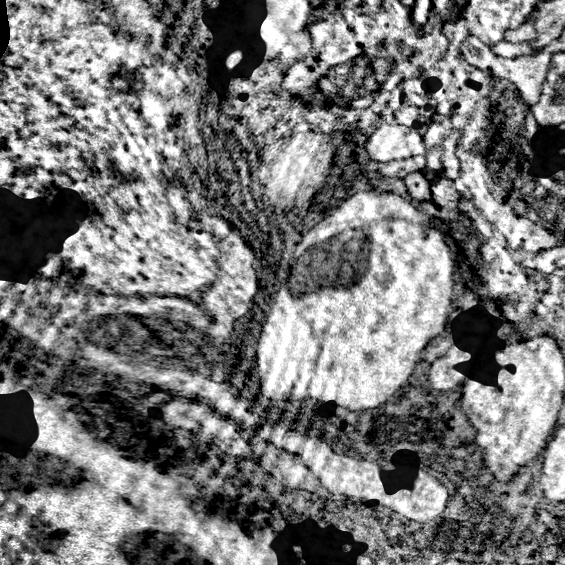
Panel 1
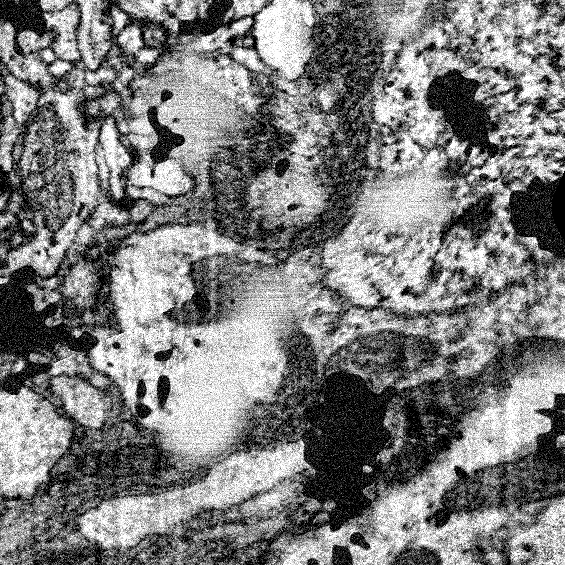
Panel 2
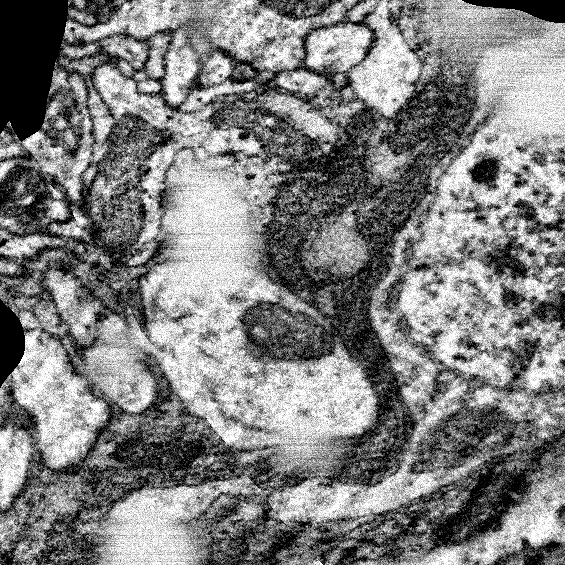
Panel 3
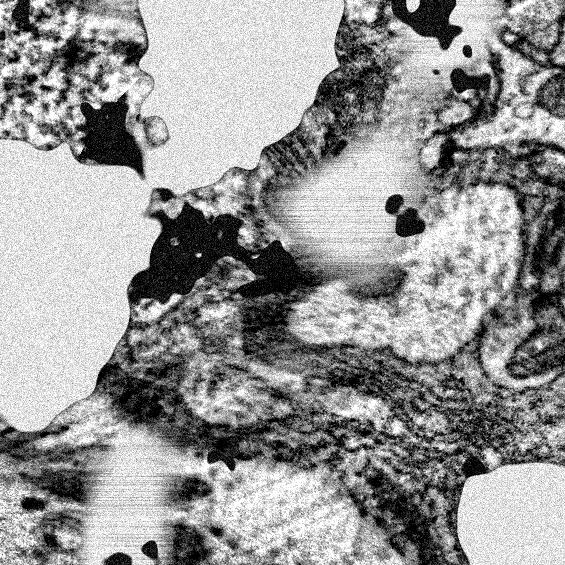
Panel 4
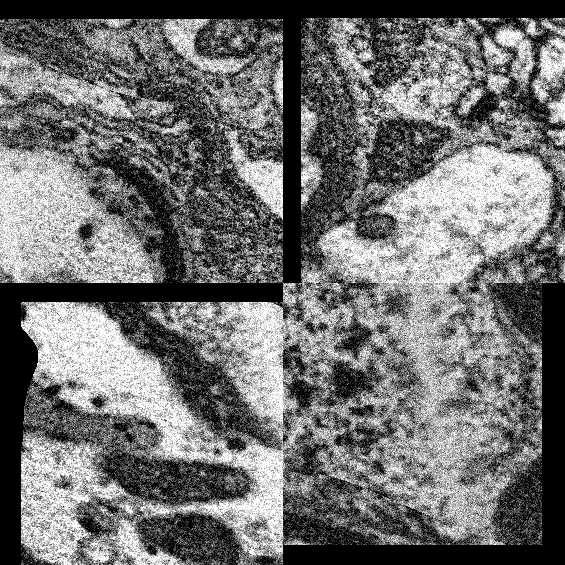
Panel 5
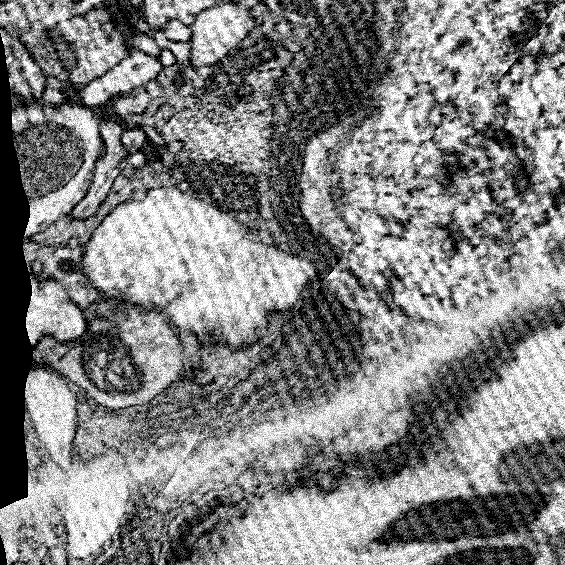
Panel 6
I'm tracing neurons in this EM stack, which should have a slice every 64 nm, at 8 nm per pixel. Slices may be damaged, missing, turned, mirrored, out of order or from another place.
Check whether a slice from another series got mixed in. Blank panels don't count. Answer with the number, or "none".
none

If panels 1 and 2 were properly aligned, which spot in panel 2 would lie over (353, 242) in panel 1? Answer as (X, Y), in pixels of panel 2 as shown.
(213, 269)

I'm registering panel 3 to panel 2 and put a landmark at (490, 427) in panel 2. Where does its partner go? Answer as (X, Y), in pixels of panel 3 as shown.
(562, 500)

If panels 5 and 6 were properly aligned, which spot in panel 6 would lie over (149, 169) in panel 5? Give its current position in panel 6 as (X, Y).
(186, 524)

